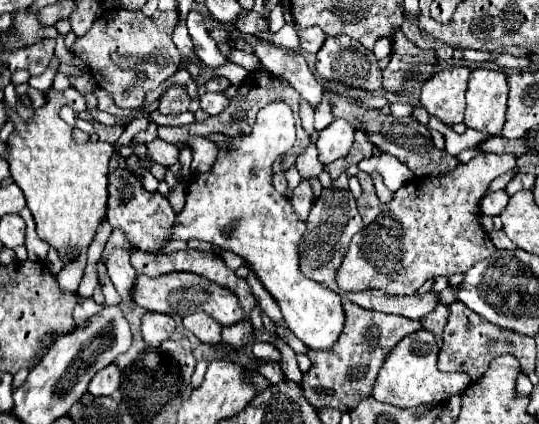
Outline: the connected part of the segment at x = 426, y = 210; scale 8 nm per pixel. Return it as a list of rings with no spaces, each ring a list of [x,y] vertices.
[[[477,154],[467,164],[455,166],[447,176],[409,180],[395,192],[389,204],[379,202],[371,176],[367,172],[357,172],[363,188],[357,200],[363,228],[351,238],[337,274],[339,288],[349,292],[377,288],[389,294],[415,294],[425,280],[465,274],[473,264],[495,254],[497,248],[491,246],[477,218],[477,206],[489,184],[511,172],[515,162],[517,158],[509,154]]]

